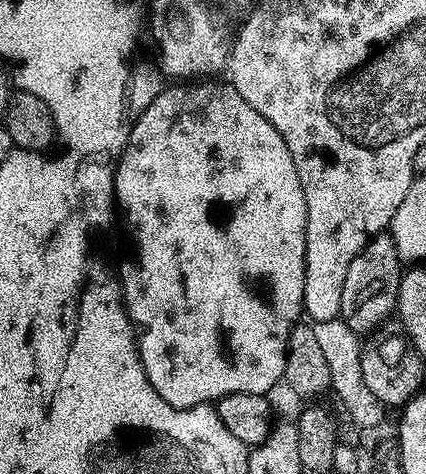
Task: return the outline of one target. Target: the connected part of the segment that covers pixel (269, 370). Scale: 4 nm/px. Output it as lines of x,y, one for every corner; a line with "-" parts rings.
199,80
194,84
171,84
159,91
159,95
153,100
153,104
149,104
149,108
145,108
145,112
141,112
141,116
133,124
133,128
129,132
129,140
123,149
123,155
119,158
119,162
115,166
115,202
123,209
123,218
127,221
127,238
131,241
131,251
127,254
127,259
120,266
117,266
117,277
119,280
119,288
123,296
123,306
127,309
128,316
131,317
132,323
137,327
137,341
139,343
139,359
145,368
145,376
149,380
149,384
153,384
153,388
157,392
157,396
161,396
161,400
165,400
165,404
169,404
178,410
188,410
194,406
204,404
214,404
219,399
229,396
233,392
249,392
250,394
270,395
270,390
275,385
280,385
283,373
285,372
285,364
287,363
287,341
289,340
289,332
300,321
303,314
303,297
305,296
305,232
307,231
307,201
305,200
305,192
301,192
301,179
297,177
297,168
293,164
293,156
289,156
289,148
285,148
285,140
281,136
281,132
277,132
277,128
273,128
273,124
269,124
269,120
265,120
265,116
261,116
261,112
249,108
249,104
245,104
245,100
241,100
241,96
226,81
215,82
219,80

